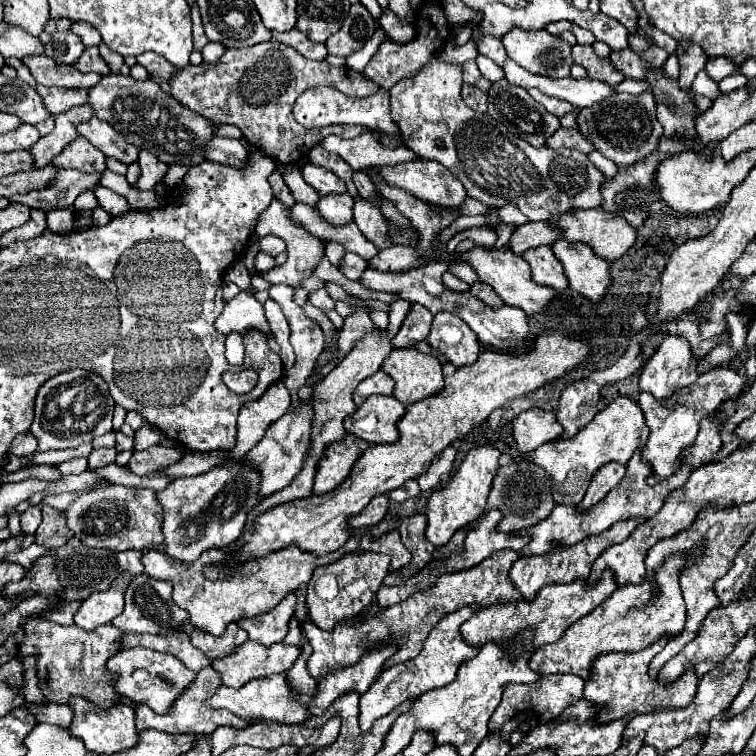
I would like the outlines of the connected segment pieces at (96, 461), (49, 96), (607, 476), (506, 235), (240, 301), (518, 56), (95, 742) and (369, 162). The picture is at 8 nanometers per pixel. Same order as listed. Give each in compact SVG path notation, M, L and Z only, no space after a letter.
M99 448L99 450L93 450L89 454L89 468L97 468L97 466L107 466L107 464L113 464L115 462L115 456L117 456L117 450L115 448Z
M37 84L35 90L41 94L41 98L45 102L45 108L51 114L59 114L59 112L65 112L73 106L87 104L87 100L89 100L89 90L87 88L57 88L57 86L47 88L47 86Z
M609 462L605 466L601 466L595 476L591 478L591 484L587 488L587 494L585 498L581 500L579 508L591 508L593 504L597 504L613 486L617 486L621 482L621 478L625 476L625 466L619 464L619 462Z
M499 224L495 227L495 232L497 233L497 241L492 246L487 246L486 248L500 248L501 246L505 246L513 233L513 230L516 226L512 224Z
M239 292L233 300L225 302L223 314L217 318L215 328L223 334L229 332L245 332L245 330L261 330L271 336L267 318L263 314L263 306L253 298L251 292Z
M511 30L501 38L511 60L529 70L531 74L565 78L569 76L571 46L559 36L549 34L547 30Z
M69 698L69 708L73 710L73 722L69 726L71 736L81 738L85 742L85 748L95 754L107 754L107 752L119 752L125 748L131 748L137 744L137 730L135 730L135 712L131 706L115 704L111 708L99 708L89 704L89 700L83 698Z
M371 132L361 134L353 140L327 136L321 142L321 146L327 152L341 156L353 170L365 170L365 168L375 168L379 164L397 164L397 162L407 162L417 158L415 152L409 150L407 146L399 146L399 148L381 146Z

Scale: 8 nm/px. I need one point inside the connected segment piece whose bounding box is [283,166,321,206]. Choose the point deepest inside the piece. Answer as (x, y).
(302, 192)

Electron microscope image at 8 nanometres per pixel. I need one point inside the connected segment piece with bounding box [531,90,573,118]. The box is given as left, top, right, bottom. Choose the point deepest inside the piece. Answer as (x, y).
(558, 107)

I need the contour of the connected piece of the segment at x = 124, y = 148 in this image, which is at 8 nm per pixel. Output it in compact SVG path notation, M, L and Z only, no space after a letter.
M91 118L89 122L83 122L81 126L77 126L79 136L85 136L95 148L99 148L105 156L117 158L125 164L133 164L137 162L139 156L139 148L133 146L131 142L127 142L113 126L109 126L107 122L99 120L99 118Z

